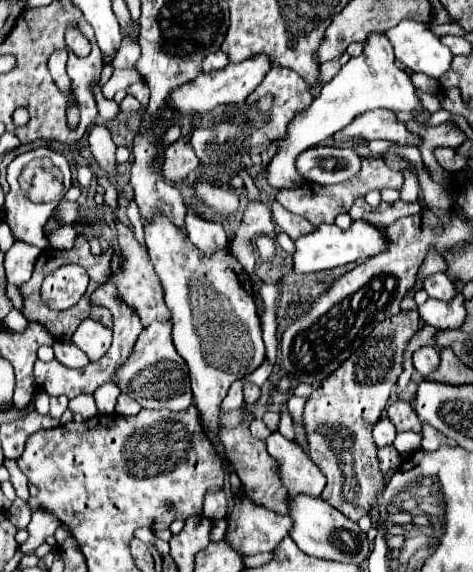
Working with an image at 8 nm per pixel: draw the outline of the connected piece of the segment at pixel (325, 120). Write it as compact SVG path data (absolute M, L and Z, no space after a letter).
M372 33L366 39L364 53L360 57L350 59L338 71L338 75L322 87L320 97L314 99L306 111L298 113L292 119L292 123L288 125L286 139L278 145L276 155L270 159L268 183L274 185L276 189L290 189L290 187L300 185L302 177L294 169L294 159L300 151L326 141L328 137L332 137L334 133L338 133L340 129L350 125L354 121L354 117L358 117L360 113L370 111L370 109L380 109L380 107L390 109L394 113L406 111L408 115L412 115L412 119L416 119L416 115L424 113L424 105L420 103L410 77L394 65L392 45L388 43L388 39L382 33Z

